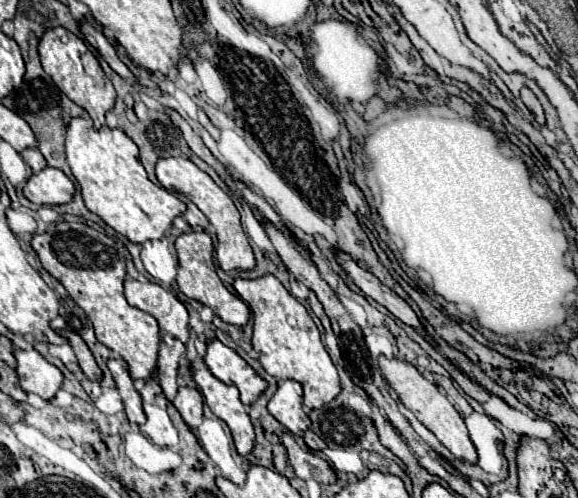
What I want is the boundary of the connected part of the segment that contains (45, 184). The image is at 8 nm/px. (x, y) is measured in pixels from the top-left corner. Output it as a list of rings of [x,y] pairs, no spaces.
[[[45,167],[39,173],[33,173],[23,187],[23,195],[37,205],[61,205],[73,199],[75,185],[73,181],[55,167]]]

